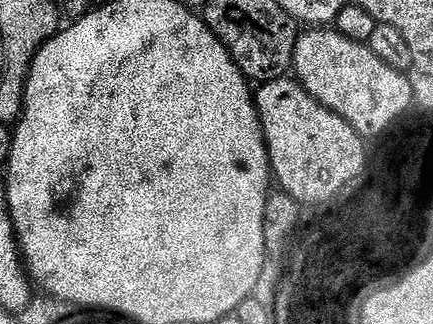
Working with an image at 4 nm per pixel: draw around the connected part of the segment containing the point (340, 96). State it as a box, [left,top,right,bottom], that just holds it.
[293,27,408,137]

